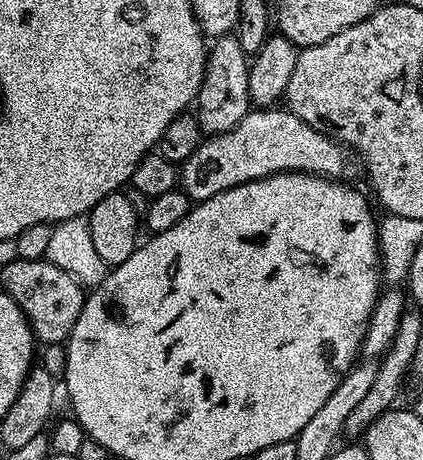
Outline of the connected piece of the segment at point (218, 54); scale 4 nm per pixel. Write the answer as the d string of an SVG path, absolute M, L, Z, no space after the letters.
M235 34L220 36L210 45L207 65L203 67L203 81L197 97L197 119L203 134L228 132L252 111L253 103L249 92L249 56L241 48Z

